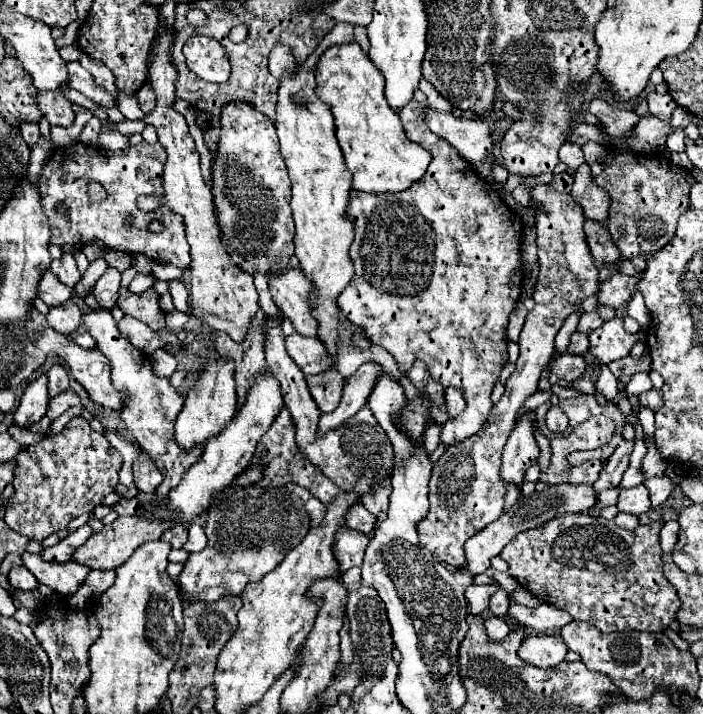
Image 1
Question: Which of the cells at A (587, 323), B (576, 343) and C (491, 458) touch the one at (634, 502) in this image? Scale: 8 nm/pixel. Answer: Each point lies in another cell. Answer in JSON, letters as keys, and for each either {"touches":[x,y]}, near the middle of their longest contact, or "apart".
{"A":"apart","B":"apart","C":"apart"}

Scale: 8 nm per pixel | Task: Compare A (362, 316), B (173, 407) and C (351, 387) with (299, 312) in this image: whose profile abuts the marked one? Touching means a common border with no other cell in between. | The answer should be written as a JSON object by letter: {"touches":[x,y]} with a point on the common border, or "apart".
{"A":"apart","B":"apart","C":"apart"}

